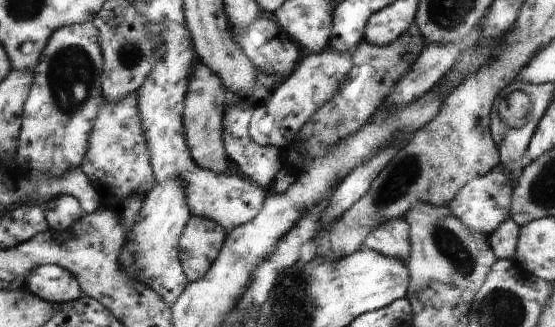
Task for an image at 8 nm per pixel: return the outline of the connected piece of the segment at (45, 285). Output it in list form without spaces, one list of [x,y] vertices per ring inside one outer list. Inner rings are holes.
[[[55,264],[38,267],[29,275],[27,288],[53,305],[69,303],[84,295],[76,276]]]

